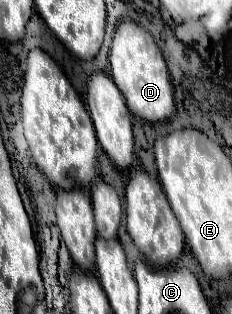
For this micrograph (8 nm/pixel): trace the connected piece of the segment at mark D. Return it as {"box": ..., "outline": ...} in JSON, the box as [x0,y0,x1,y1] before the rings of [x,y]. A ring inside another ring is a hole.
{"box":[108,20,174,122],"outline":[[[132,20],[120,22],[116,26],[116,36],[112,40],[108,60],[110,60],[110,76],[124,94],[128,110],[134,116],[140,116],[142,120],[148,122],[164,122],[172,116],[174,92],[172,92],[168,66],[148,30],[144,30]]]}

